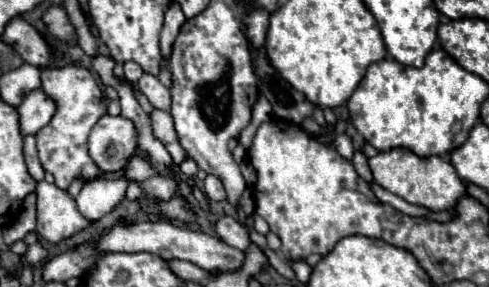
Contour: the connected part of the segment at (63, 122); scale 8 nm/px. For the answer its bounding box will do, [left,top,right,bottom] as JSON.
[36,65,108,189]

